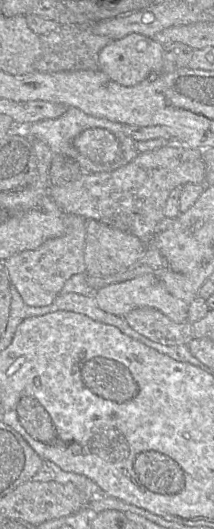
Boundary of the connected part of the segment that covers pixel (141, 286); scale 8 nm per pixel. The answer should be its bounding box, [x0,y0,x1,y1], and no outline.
[94,274,188,323]

